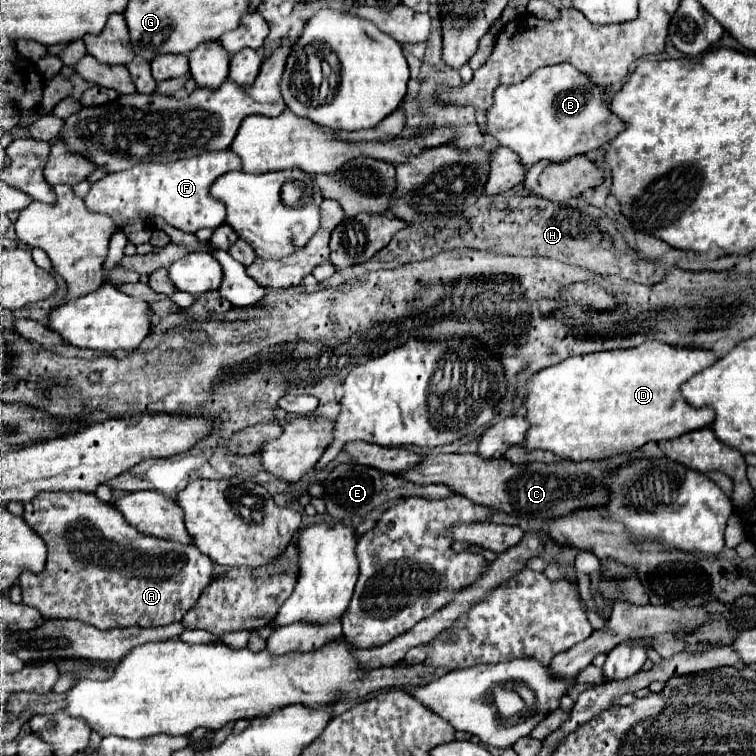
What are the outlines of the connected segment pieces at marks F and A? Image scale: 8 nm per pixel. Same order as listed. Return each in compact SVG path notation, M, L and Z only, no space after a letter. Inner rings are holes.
M232 149L208 151L172 163L136 165L96 181L84 201L90 211L110 215L118 227L126 225L132 219L140 219L140 213L150 213L162 217L168 225L184 233L196 233L202 227L216 229L226 221L226 207L222 201L216 201L210 195L210 187L220 175L240 169L240 157L236 157Z
M38 493L32 501L24 503L24 521L46 541L48 547L46 569L42 573L26 571L20 577L24 605L38 609L44 619L78 619L98 629L170 625L184 617L212 581L214 563L208 555L200 553L196 545L184 549L172 545L166 549L166 541L148 537L130 527L112 503L102 503L94 493Z

